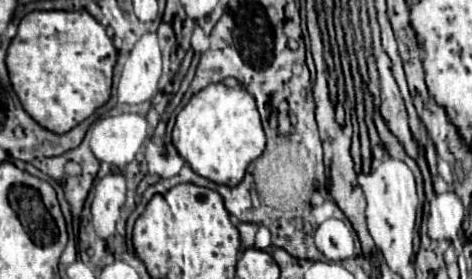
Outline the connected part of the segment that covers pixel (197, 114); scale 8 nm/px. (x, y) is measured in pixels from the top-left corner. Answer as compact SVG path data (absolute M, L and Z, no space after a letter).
M210 84L192 96L176 118L172 142L196 174L226 186L240 184L248 164L256 160L266 146L254 96L242 86L226 88L224 84Z

